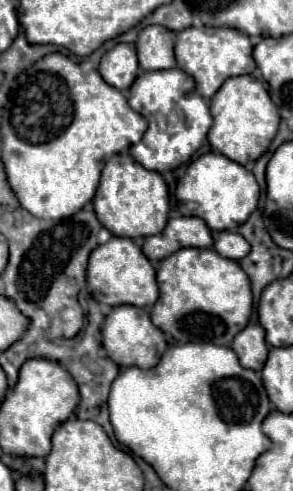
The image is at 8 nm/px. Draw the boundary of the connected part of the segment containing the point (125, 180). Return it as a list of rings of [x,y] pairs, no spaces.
[[[116,154],[106,162],[102,170],[102,180],[94,196],[94,208],[102,226],[108,228],[114,236],[140,238],[160,234],[168,222],[170,212],[168,186],[158,172],[136,164],[132,156]]]

